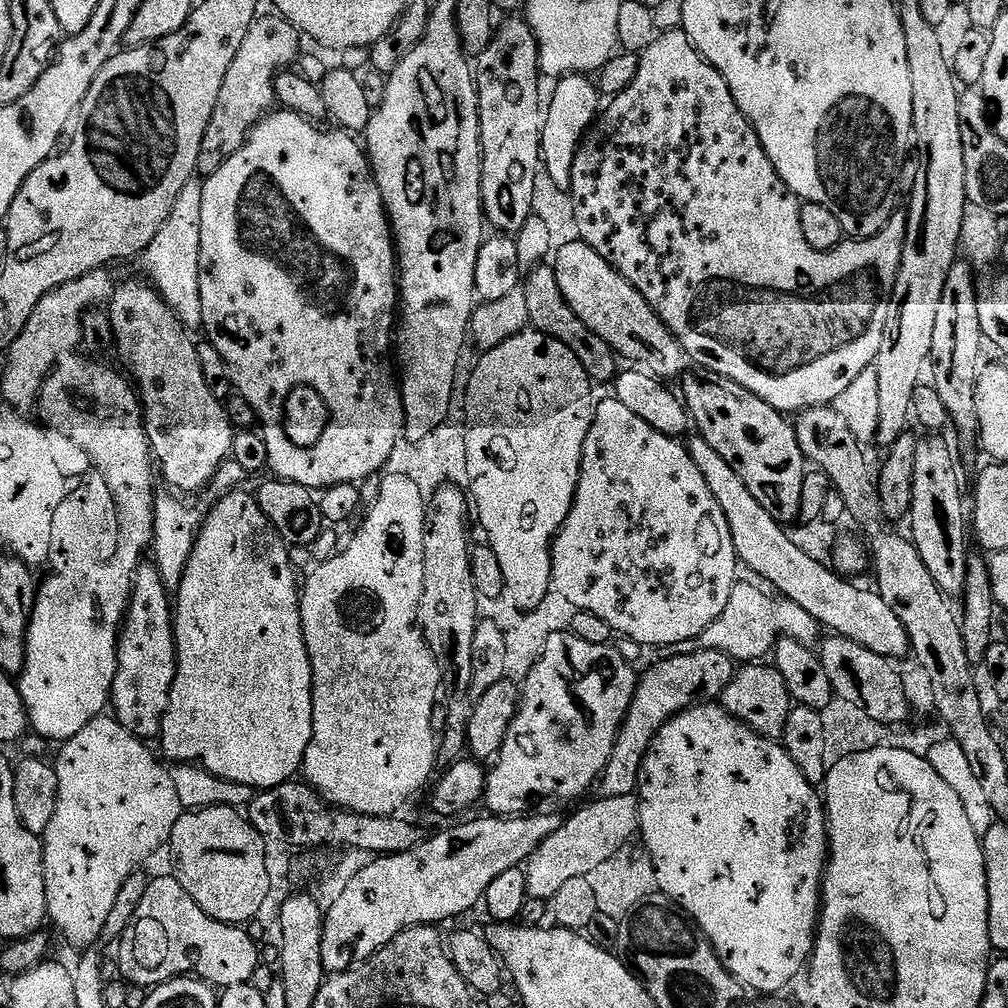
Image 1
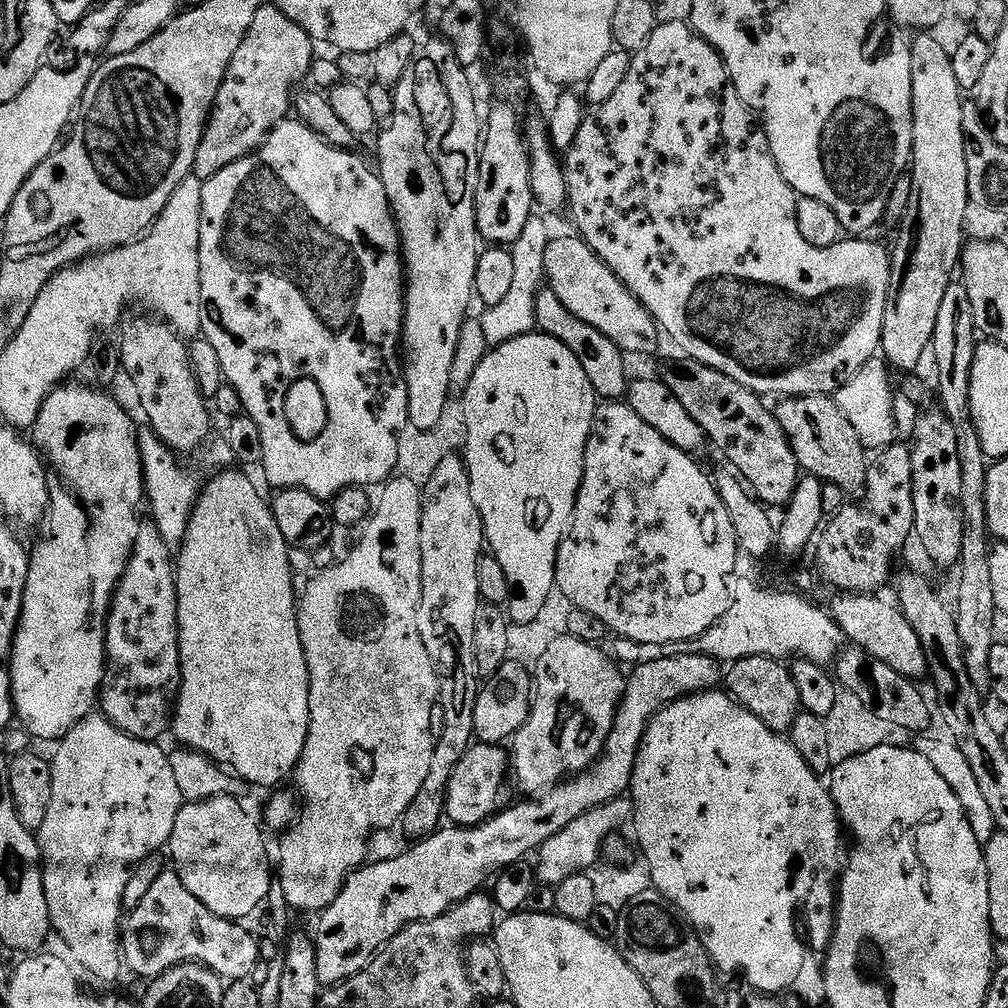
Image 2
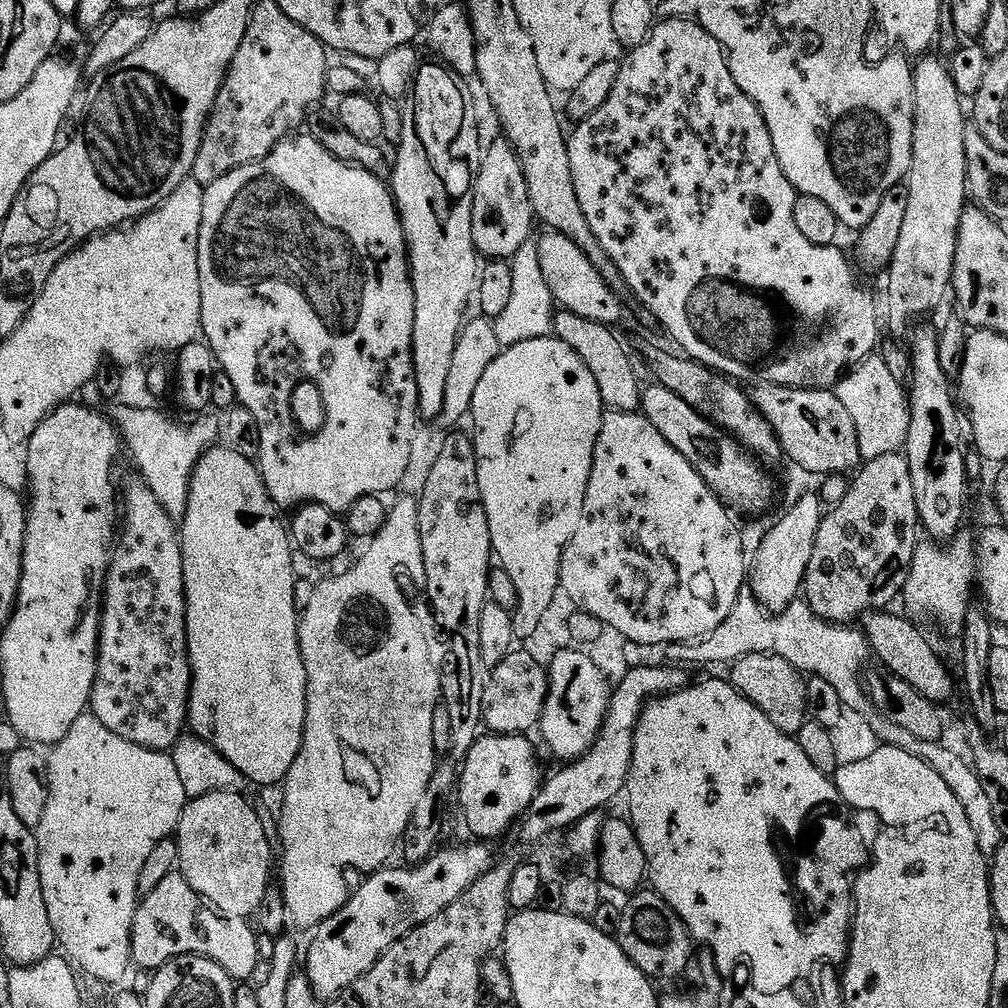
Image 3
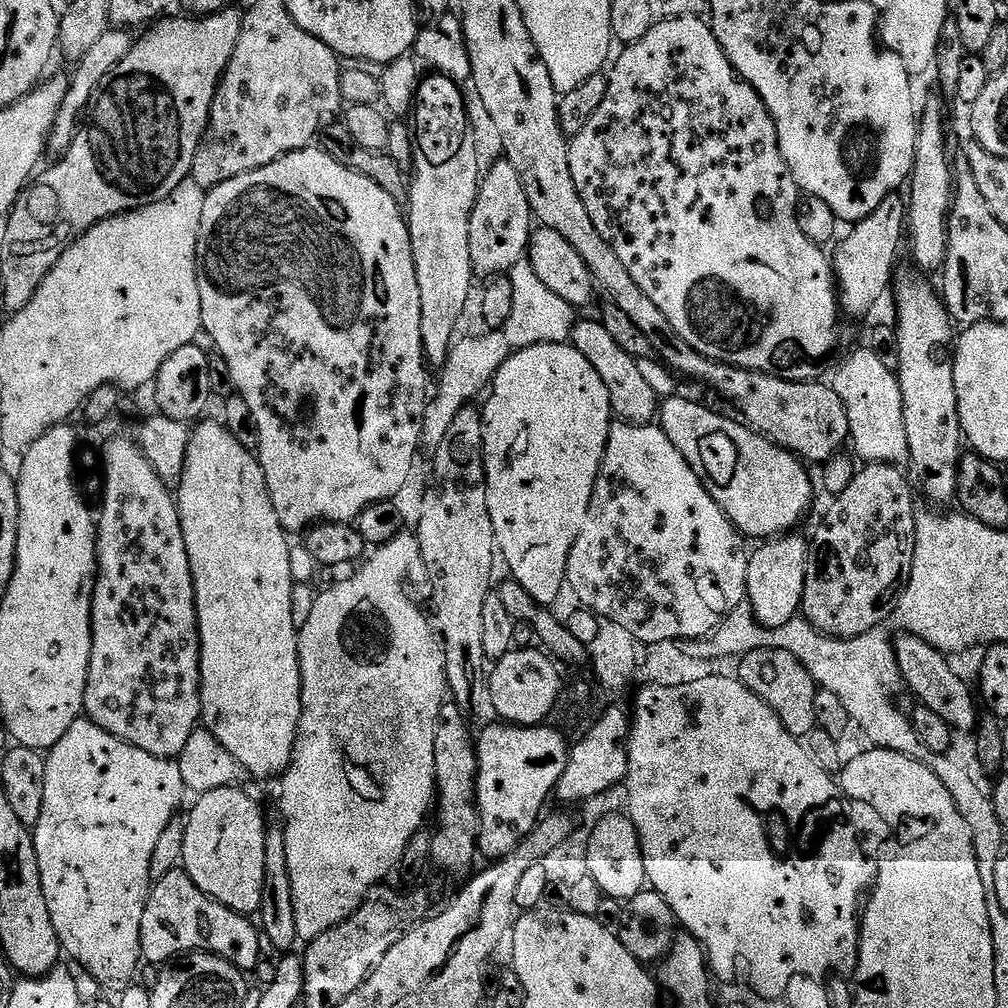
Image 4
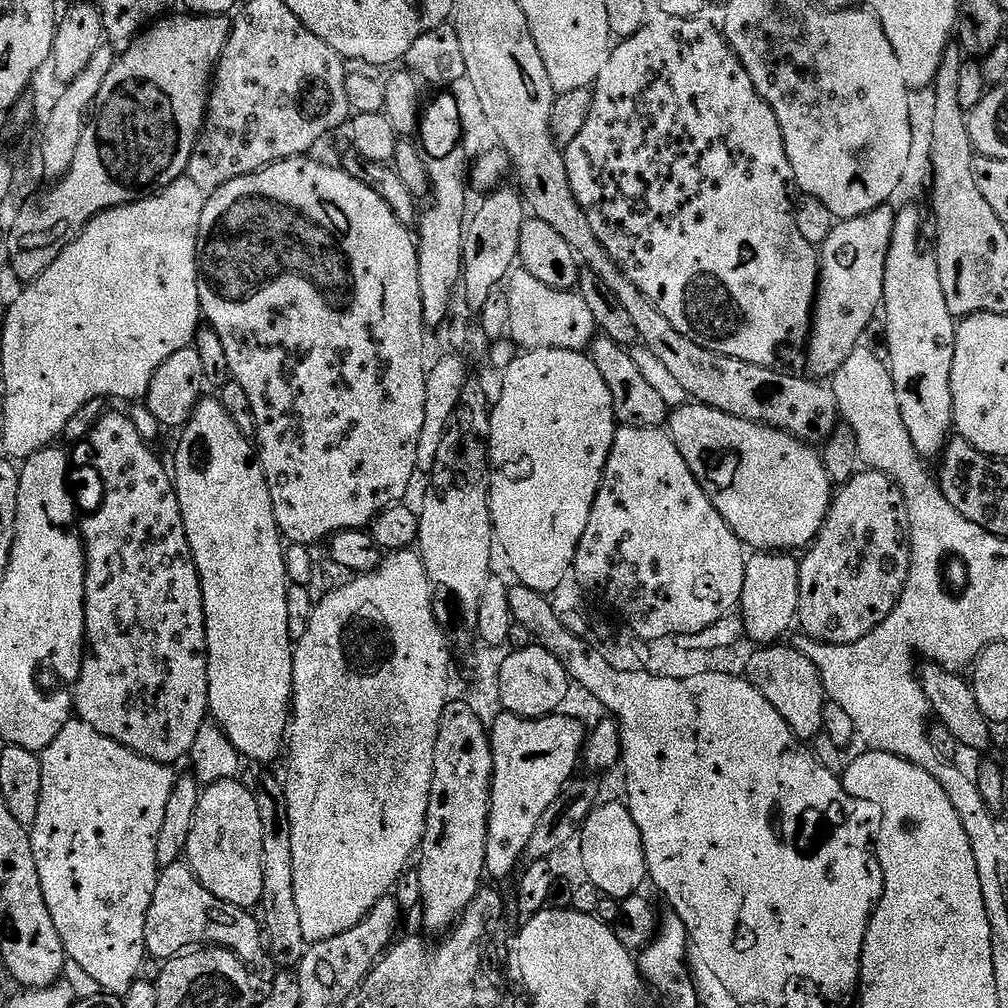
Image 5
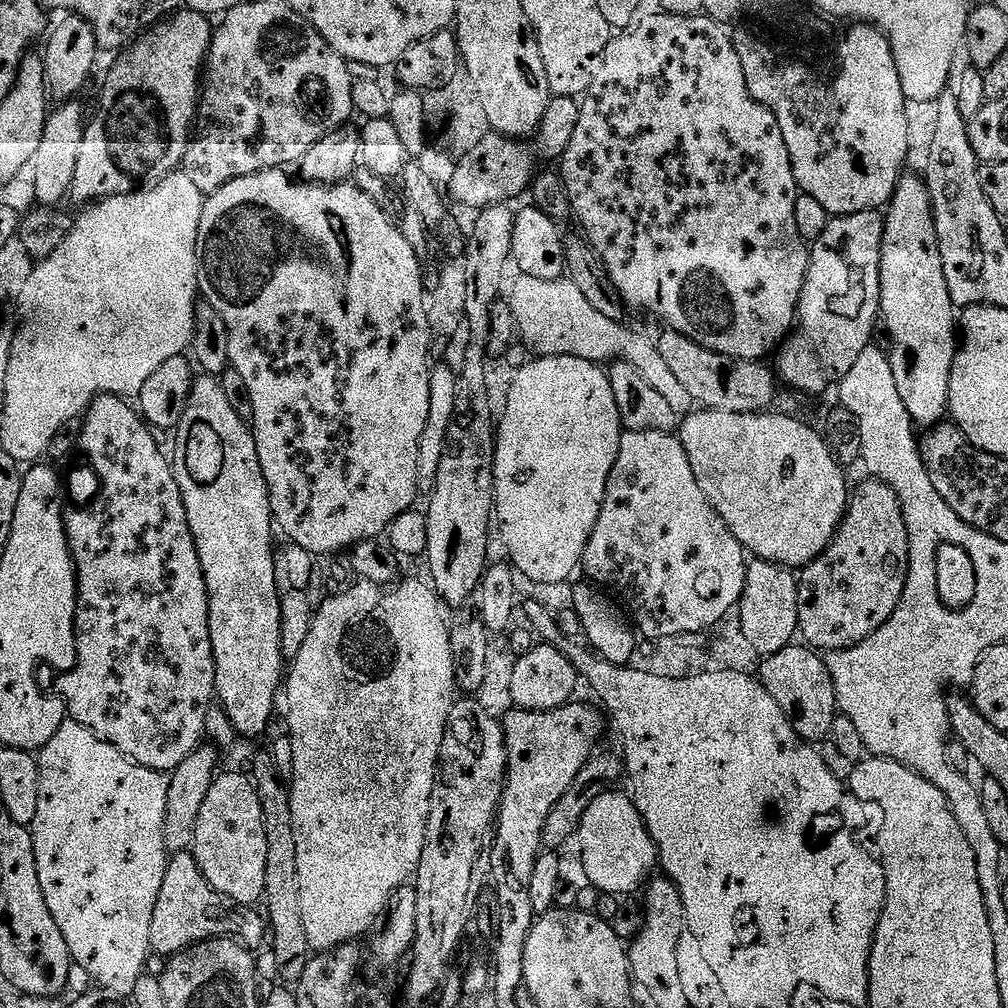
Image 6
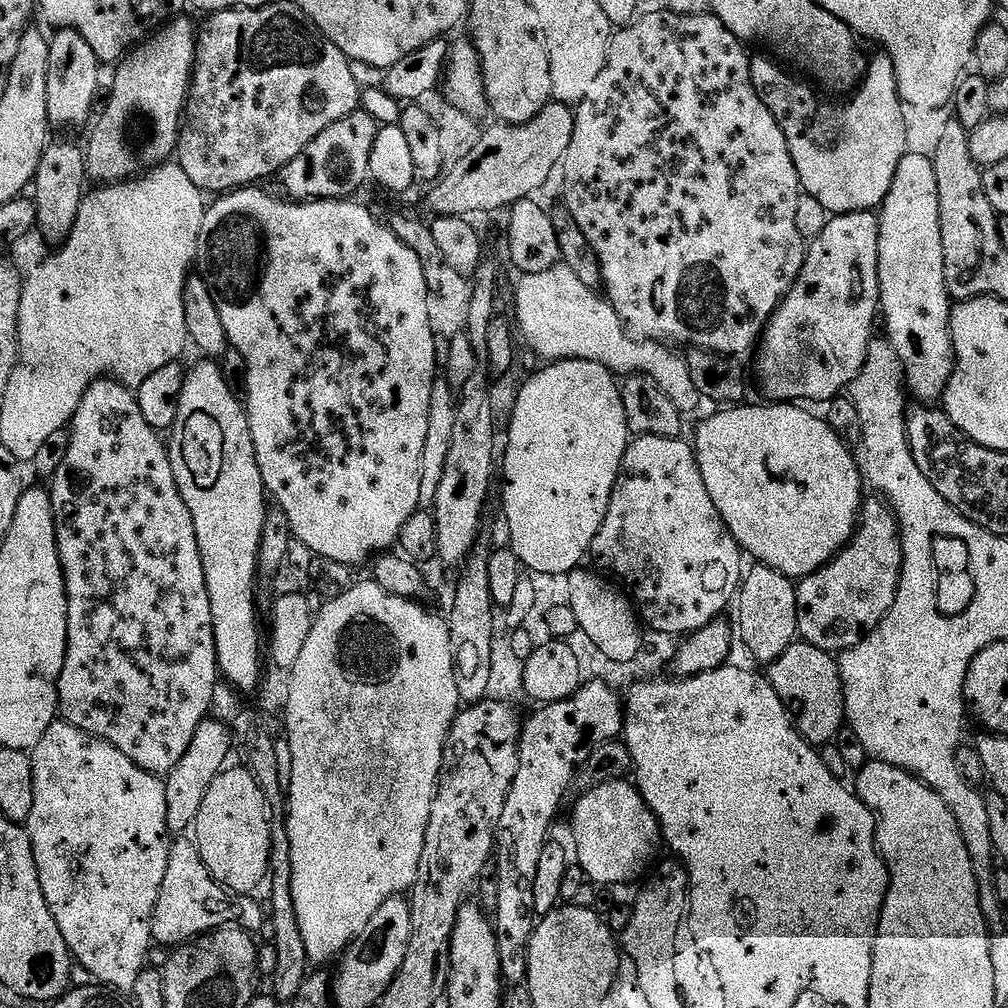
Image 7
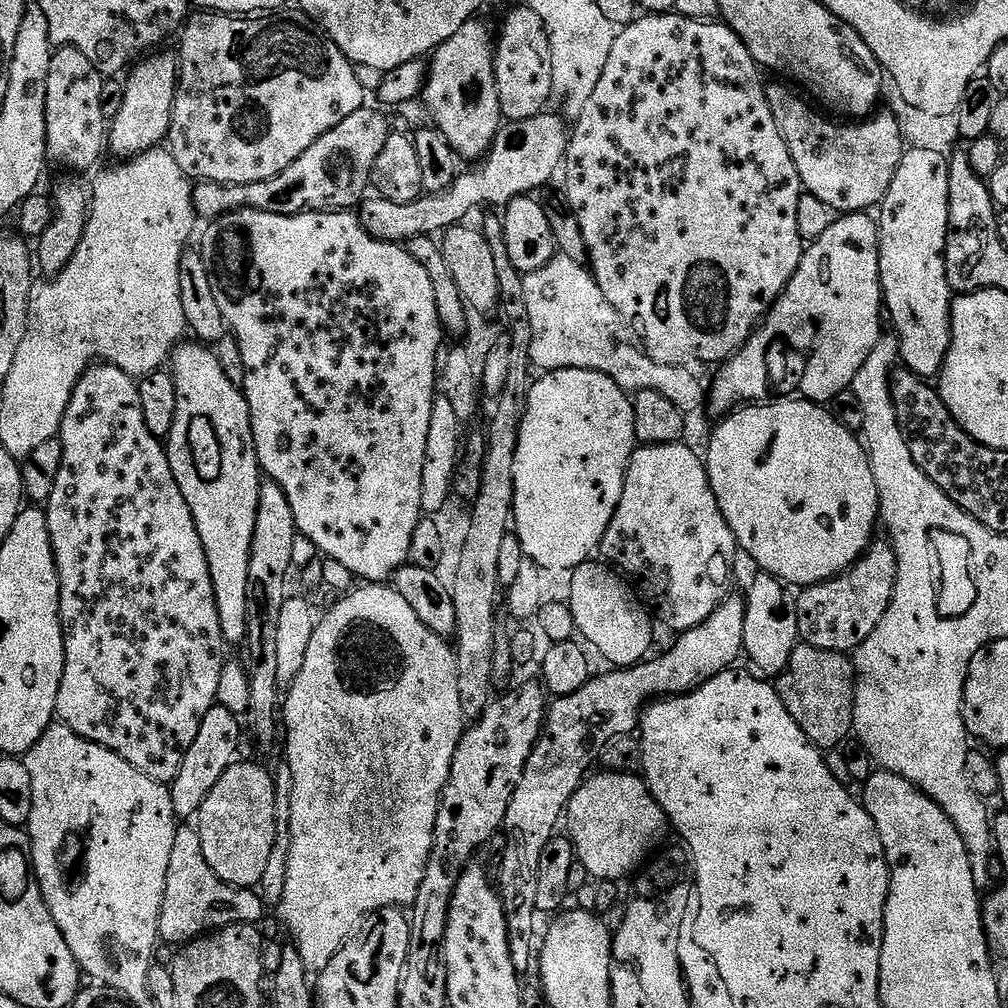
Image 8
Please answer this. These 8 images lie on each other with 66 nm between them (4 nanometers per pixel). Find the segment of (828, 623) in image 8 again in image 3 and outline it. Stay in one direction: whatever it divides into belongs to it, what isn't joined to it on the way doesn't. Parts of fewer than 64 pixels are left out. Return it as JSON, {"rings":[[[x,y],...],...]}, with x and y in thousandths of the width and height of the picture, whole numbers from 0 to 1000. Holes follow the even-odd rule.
{"rings":[[[877,448],[875,454],[860,457],[848,472],[842,479],[839,494],[824,501],[817,509],[812,534],[808,538],[808,554],[804,554],[796,584],[797,594],[808,605],[808,609],[812,609],[812,613],[838,621],[849,617],[845,615],[852,611],[857,613],[870,605],[880,604],[877,602],[889,590],[890,594],[896,588],[897,578],[901,575],[901,566],[905,564],[905,555],[909,549],[909,528],[914,527],[900,451]]]}

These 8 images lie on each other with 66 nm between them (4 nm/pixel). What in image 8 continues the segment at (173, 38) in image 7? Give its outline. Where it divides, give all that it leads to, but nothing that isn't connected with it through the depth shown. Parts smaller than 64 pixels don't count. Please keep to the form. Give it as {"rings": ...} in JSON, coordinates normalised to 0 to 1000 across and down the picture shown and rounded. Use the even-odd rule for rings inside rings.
{"rings":[[[174,55],[150,56],[143,58],[148,60],[140,59],[126,72],[128,75],[123,83],[123,96],[119,99],[119,108],[112,119],[110,116],[110,127],[105,139],[109,144],[109,151],[119,155],[115,157],[134,157],[151,147],[160,146],[166,140],[177,82],[177,60]]]}

